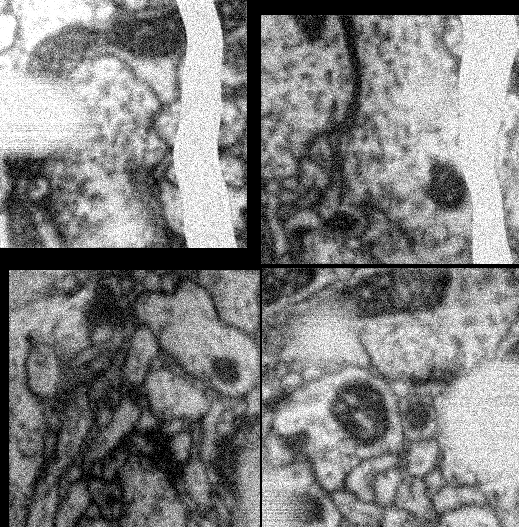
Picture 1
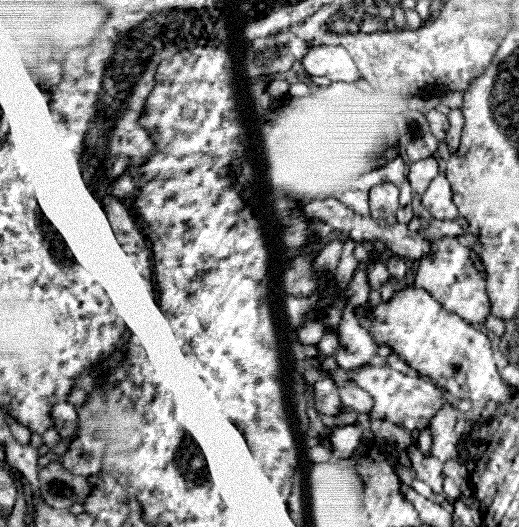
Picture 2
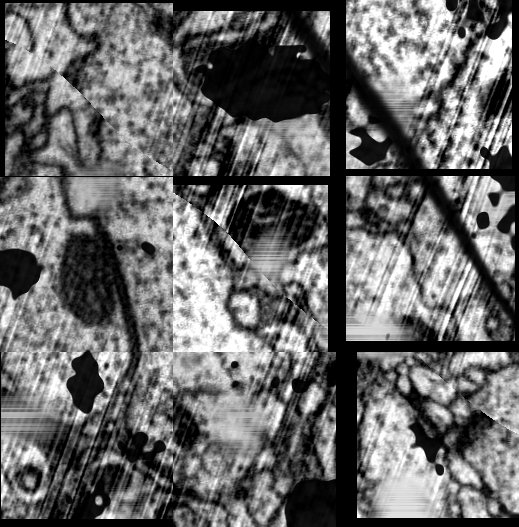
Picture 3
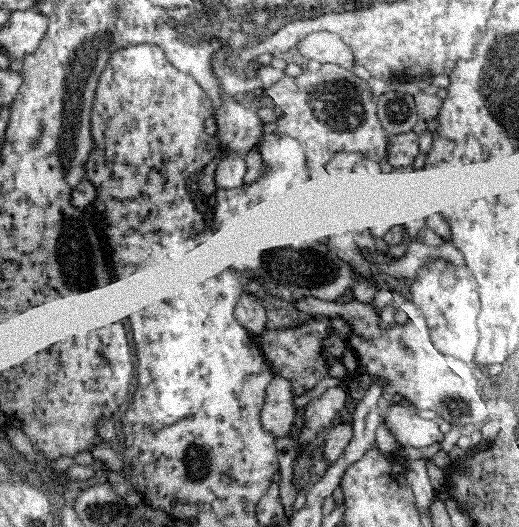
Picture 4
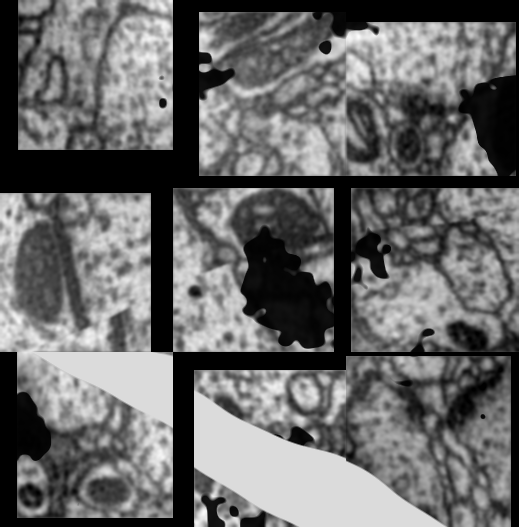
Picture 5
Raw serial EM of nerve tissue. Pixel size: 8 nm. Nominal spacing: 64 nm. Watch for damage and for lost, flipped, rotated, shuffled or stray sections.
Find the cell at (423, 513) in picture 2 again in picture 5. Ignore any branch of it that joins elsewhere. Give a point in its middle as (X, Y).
(463, 514)

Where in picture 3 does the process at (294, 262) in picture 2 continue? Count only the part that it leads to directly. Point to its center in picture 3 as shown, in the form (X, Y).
(290, 343)

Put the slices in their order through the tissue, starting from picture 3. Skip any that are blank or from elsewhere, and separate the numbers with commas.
3, 5, 4, 1, 2

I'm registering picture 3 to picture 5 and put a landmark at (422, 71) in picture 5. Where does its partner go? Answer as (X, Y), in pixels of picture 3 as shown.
(382, 75)

